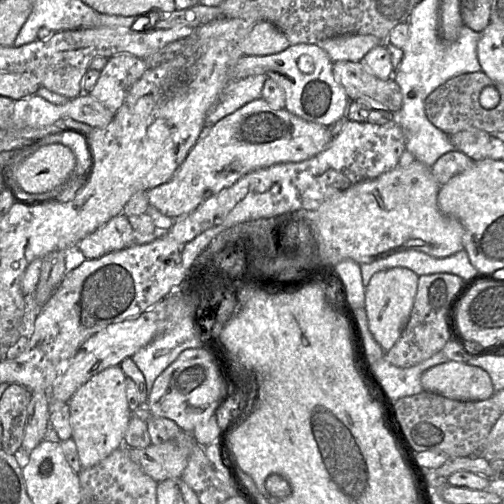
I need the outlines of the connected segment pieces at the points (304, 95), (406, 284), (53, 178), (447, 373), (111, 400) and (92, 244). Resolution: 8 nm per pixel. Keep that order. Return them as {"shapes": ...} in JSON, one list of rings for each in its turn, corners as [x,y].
{"shapes":[[[[294,44],[284,51],[266,56],[242,56],[233,67],[233,81],[252,75],[263,74],[274,80],[285,93],[285,109],[292,114],[317,124],[329,127],[346,114],[350,99],[343,86],[333,74],[334,62],[317,44]]],[[[393,267],[372,275],[365,287],[365,312],[368,327],[384,351],[389,350],[406,326],[414,304],[419,276],[406,267]]],[[[62,144],[40,147],[21,163],[8,167],[8,178],[15,189],[43,193],[67,181],[76,165],[74,153]]],[[[453,360],[424,371],[421,384],[425,391],[459,401],[485,400],[494,394],[491,378],[484,369]]],[[[120,366],[109,367],[90,378],[68,401],[72,439],[77,446],[82,469],[95,466],[116,449],[125,446],[124,436],[132,416],[126,398],[125,381],[126,376]]],[[[119,214],[83,238],[76,248],[85,259],[96,259],[133,244],[135,243],[132,226],[125,215]]]]}

